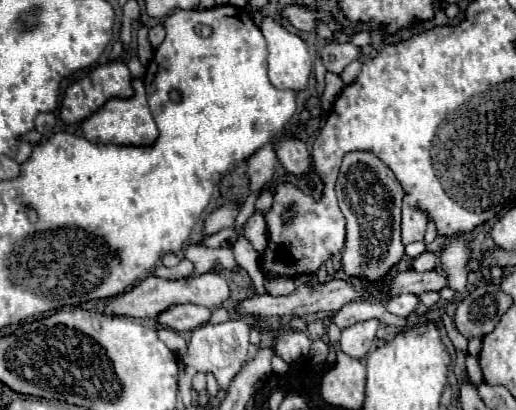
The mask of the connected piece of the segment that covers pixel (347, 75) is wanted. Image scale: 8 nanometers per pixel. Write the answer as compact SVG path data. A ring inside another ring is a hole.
M354 60L344 69L340 76L345 85L351 84L357 78L361 66L362 65L358 60Z

